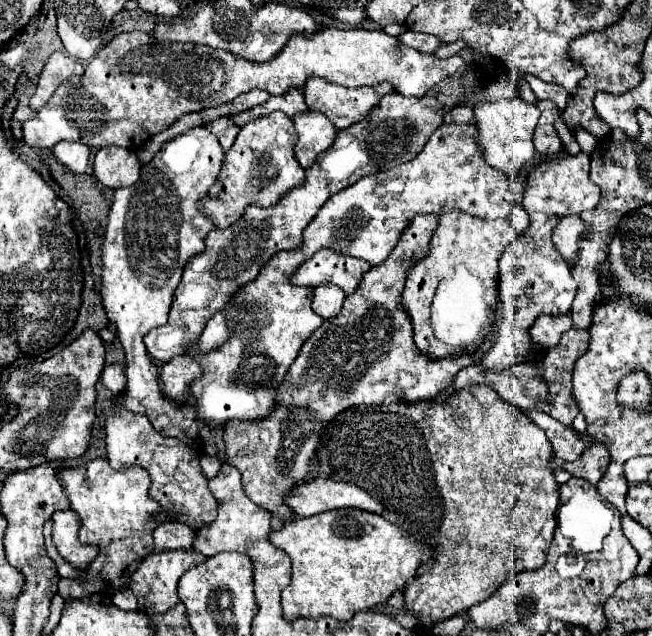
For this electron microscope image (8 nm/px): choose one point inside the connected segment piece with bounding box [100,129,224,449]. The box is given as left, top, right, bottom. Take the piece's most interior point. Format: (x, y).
(154, 227)

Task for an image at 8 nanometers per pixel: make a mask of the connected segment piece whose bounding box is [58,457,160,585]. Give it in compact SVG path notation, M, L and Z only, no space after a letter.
M98 457L80 467L60 469L58 479L64 483L70 509L80 517L80 541L98 543L100 553L110 559L106 565L106 579L110 579L110 585L126 585L140 561L152 551L152 531L158 527L158 523L150 521L150 515L158 511L160 503L148 497L148 471L138 465L116 471L106 457Z

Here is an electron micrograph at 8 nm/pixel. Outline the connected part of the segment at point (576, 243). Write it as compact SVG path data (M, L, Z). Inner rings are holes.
M568 215L562 217L552 233L552 241L556 249L562 253L562 257L574 265L576 259L580 257L580 243L592 233L592 227L582 221L578 215Z

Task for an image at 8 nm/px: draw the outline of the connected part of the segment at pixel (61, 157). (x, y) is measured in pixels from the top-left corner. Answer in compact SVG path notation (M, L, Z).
M58 143L52 153L56 155L56 159L68 167L72 173L76 175L84 175L88 169L88 157L90 157L90 147L82 145L82 143Z

